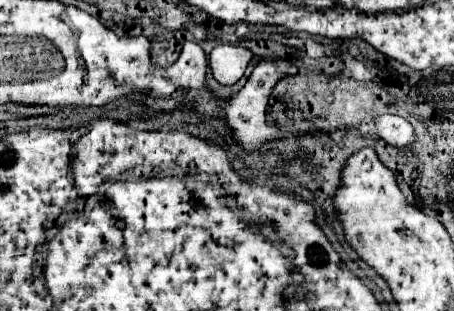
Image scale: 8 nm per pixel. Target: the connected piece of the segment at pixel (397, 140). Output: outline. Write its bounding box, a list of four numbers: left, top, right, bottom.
[376,114,416,148]

